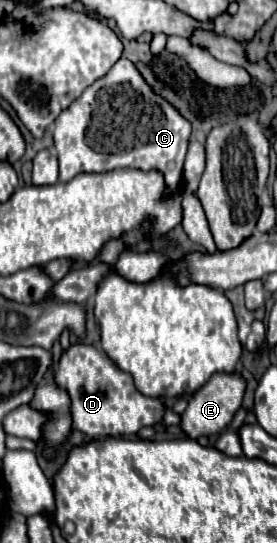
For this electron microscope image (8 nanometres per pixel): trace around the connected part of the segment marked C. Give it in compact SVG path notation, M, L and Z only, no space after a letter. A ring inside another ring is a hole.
M120 57L102 79L96 79L54 121L54 147L58 151L60 181L70 181L78 173L156 169L166 181L164 195L174 195L182 185L190 133L190 121L146 83L130 59Z

